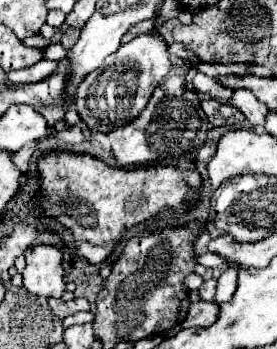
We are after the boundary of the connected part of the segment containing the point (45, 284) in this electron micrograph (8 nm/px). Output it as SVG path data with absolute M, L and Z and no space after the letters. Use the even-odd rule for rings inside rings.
M39 244L25 252L27 266L23 270L23 286L33 296L61 298L63 266L61 252L55 246Z

